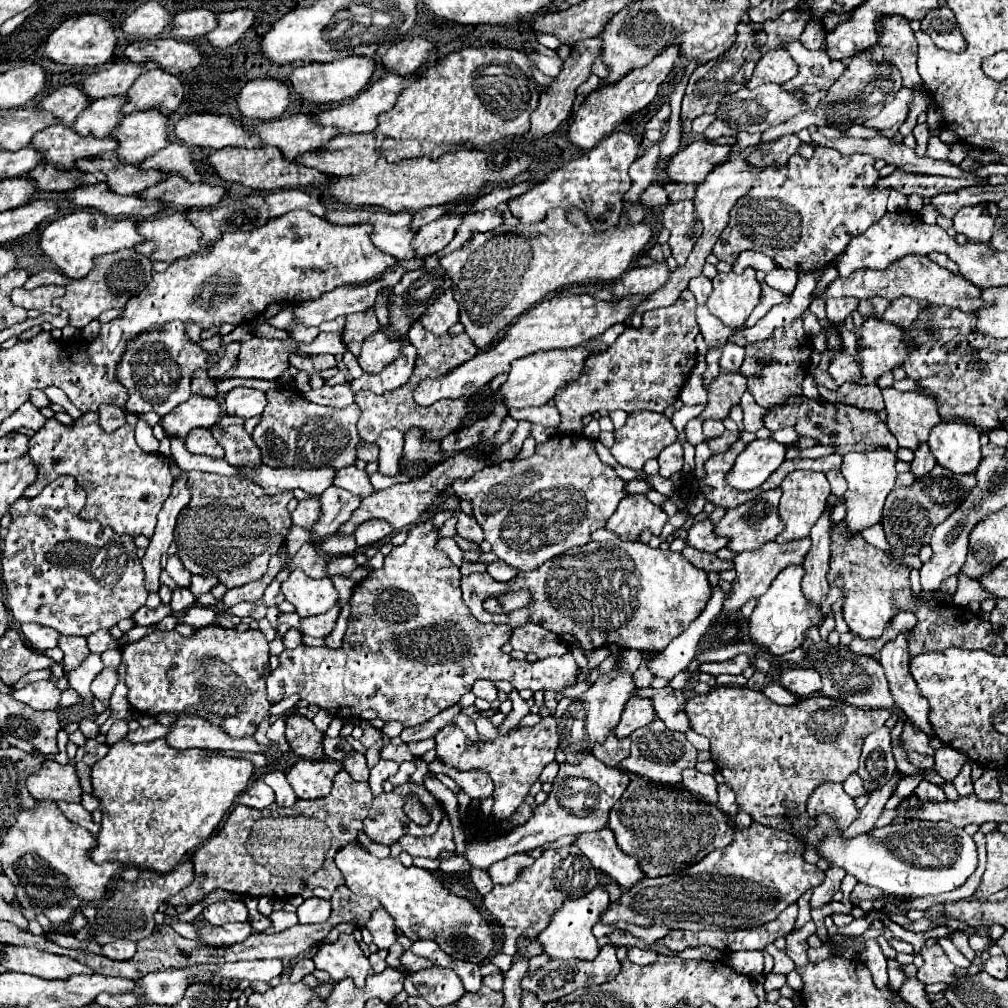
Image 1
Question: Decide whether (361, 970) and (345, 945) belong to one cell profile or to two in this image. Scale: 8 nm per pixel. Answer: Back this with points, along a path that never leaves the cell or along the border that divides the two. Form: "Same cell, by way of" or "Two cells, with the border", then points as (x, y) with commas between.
Same cell, by way of (351, 958)

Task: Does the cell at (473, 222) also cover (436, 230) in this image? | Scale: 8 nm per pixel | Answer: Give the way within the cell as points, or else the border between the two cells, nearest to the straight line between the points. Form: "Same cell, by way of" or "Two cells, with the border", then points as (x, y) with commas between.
Two cells, with the border (437, 254), (439, 251), (442, 251), (453, 240), (456, 230), (461, 226), (462, 215)

